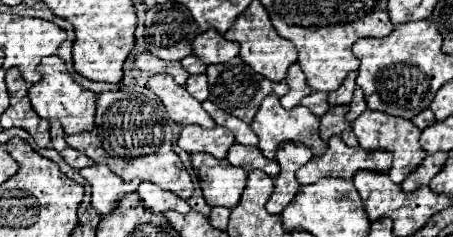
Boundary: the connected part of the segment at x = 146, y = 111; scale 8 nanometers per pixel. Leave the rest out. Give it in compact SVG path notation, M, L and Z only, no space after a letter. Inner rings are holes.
M146 87L100 93L96 101L94 129L90 133L66 135L66 143L90 157L94 163L108 165L124 181L152 181L182 199L192 197L194 183L180 157L172 149L170 119L164 111L162 101Z

